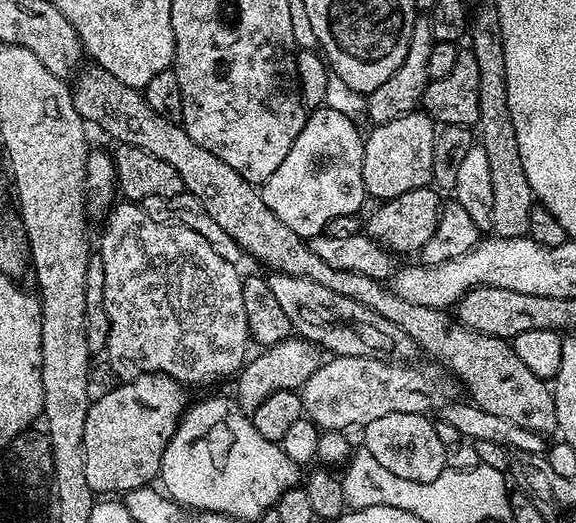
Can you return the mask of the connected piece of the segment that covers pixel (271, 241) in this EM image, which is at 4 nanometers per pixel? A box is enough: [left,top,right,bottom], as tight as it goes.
[71,66,557,436]

